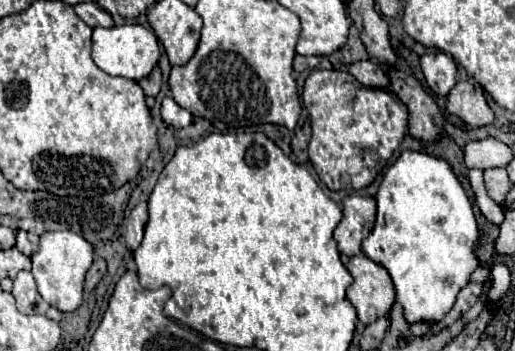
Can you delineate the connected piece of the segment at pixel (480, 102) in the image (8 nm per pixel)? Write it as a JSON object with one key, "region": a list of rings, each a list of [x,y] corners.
{"region":[[[468,80],[456,82],[456,86],[450,90],[446,110],[470,124],[472,128],[488,126],[494,120],[494,112],[486,104],[482,86]]]}

